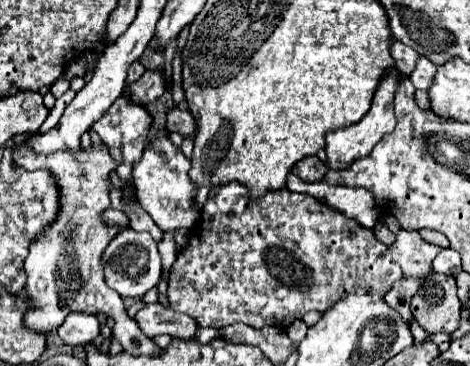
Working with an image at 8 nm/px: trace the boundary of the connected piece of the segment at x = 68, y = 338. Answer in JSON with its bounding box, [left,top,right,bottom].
[57,313,99,345]

